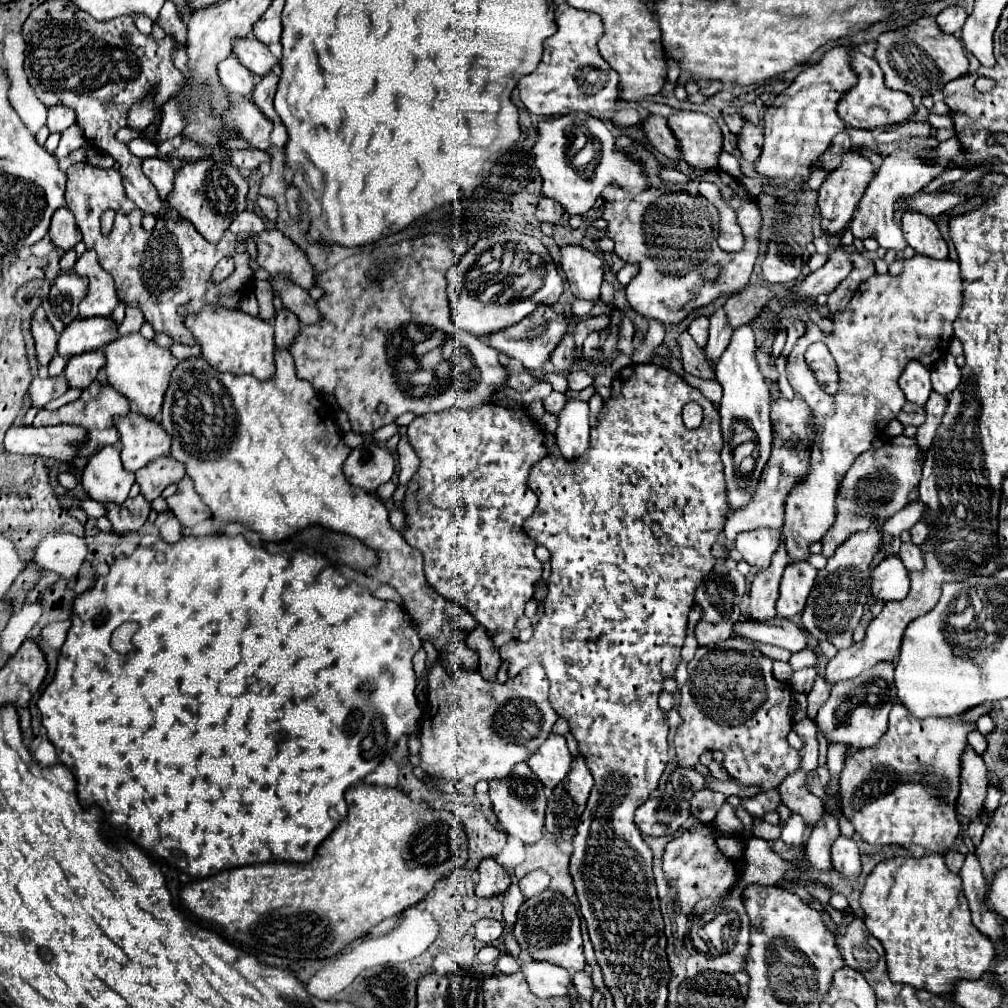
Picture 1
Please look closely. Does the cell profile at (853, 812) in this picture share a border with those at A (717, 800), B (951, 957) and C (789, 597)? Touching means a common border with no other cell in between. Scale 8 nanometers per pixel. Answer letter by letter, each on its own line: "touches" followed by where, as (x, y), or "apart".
A: apart
B: touches (926, 854)
C: apart

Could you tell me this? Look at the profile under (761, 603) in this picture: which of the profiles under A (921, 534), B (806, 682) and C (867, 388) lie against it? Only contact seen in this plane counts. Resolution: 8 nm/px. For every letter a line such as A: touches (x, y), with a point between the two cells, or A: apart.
A: apart
B: apart
C: touches (787, 551)

